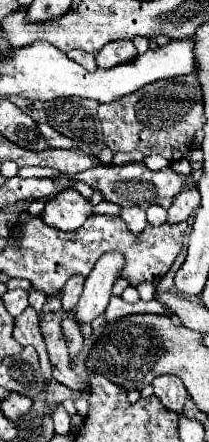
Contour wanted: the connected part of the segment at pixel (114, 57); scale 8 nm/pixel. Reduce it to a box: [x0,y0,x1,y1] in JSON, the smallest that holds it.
[96,41,138,69]

